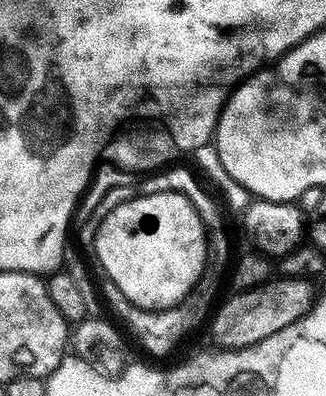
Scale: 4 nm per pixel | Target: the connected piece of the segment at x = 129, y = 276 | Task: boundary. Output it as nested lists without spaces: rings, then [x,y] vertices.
[[[155,191],[118,205],[102,221],[94,252],[115,290],[143,311],[177,307],[204,276],[207,230],[194,205],[177,191]]]

